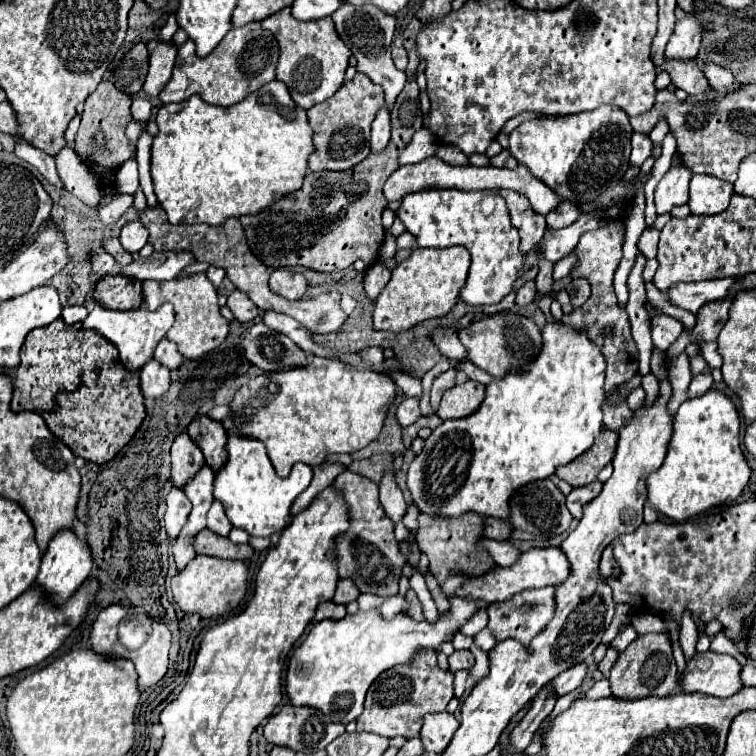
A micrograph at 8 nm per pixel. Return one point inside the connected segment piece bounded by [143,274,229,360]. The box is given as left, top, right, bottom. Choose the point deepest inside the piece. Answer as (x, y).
(199, 327)

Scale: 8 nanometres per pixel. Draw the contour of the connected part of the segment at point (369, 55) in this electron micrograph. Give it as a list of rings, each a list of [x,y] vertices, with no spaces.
[[[341,4],[339,10],[331,14],[335,22],[335,30],[339,38],[351,48],[351,54],[357,58],[357,72],[365,74],[371,82],[383,86],[385,90],[385,102],[395,104],[397,94],[403,90],[407,82],[407,74],[403,70],[397,70],[391,60],[391,40],[395,32],[395,16],[387,16],[381,10],[375,10],[375,6],[347,6]]]

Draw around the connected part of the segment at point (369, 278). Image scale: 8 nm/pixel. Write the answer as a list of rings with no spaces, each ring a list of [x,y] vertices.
[[[381,262],[373,264],[367,272],[365,272],[365,294],[371,302],[377,300],[377,296],[381,294],[381,290],[387,286],[391,278],[391,270],[387,270]]]

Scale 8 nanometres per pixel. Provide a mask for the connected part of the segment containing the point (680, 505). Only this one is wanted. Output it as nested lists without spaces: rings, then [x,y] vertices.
[[[709,390],[699,398],[685,400],[675,414],[675,432],[663,466],[647,476],[647,502],[667,518],[685,522],[709,508],[731,504],[747,486],[751,470],[739,442],[739,414],[733,402]]]

